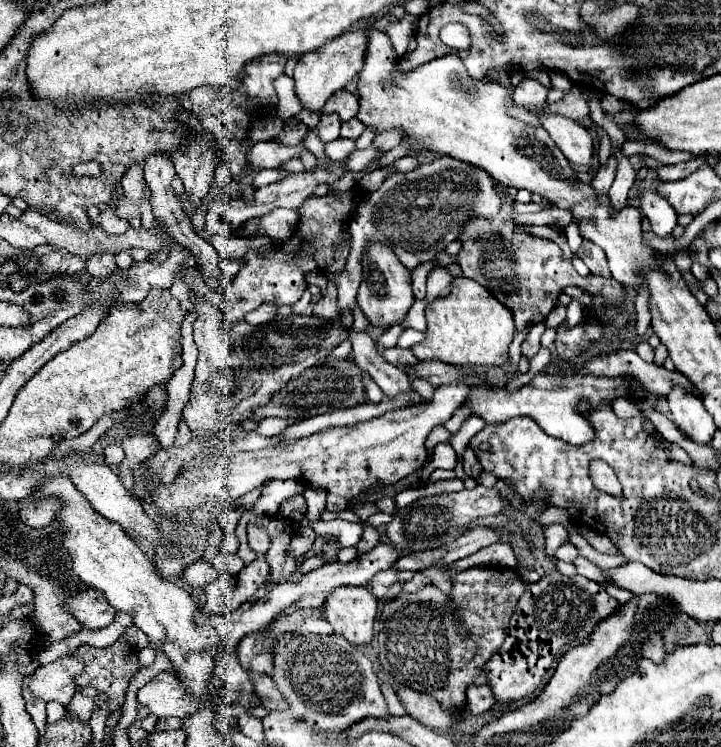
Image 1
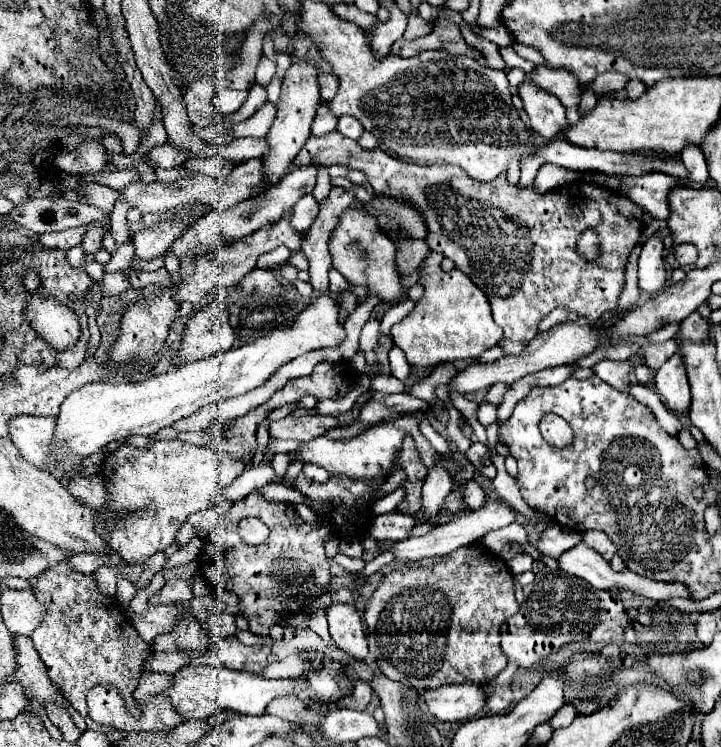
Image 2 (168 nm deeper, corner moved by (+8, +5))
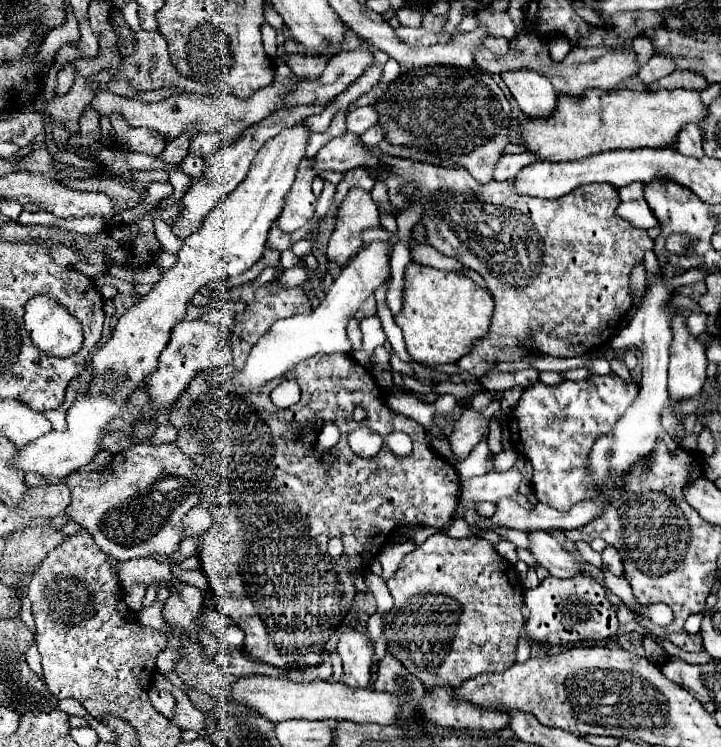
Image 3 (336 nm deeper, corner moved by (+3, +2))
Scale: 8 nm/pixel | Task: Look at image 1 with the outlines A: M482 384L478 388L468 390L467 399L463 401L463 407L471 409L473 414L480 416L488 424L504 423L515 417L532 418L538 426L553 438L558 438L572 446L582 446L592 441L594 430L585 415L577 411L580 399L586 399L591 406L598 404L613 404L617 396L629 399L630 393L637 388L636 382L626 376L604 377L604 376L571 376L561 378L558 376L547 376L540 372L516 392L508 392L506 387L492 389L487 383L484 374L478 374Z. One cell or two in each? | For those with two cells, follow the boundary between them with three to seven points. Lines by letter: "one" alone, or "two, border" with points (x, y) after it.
A: one

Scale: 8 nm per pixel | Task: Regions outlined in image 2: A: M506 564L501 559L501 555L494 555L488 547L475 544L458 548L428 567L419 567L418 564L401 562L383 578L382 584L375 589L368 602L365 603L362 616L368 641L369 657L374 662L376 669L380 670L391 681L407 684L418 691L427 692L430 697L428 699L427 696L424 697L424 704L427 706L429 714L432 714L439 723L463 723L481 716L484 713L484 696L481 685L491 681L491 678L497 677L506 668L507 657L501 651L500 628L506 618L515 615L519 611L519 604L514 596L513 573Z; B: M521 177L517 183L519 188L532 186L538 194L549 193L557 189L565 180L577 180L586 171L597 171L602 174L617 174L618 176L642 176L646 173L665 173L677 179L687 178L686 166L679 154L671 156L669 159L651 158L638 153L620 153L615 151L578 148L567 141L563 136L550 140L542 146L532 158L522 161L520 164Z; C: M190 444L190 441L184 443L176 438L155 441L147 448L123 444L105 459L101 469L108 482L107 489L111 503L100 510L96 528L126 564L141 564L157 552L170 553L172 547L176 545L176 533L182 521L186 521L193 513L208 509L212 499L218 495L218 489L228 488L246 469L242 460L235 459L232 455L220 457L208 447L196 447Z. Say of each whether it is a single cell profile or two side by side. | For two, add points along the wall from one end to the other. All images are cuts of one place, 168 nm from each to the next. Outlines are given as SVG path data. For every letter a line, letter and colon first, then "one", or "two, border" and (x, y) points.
A: two, border (480, 686), (470, 682), (449, 683), (426, 691)
B: two, border (581, 173), (548, 161), (537, 169), (532, 185)
C: one

